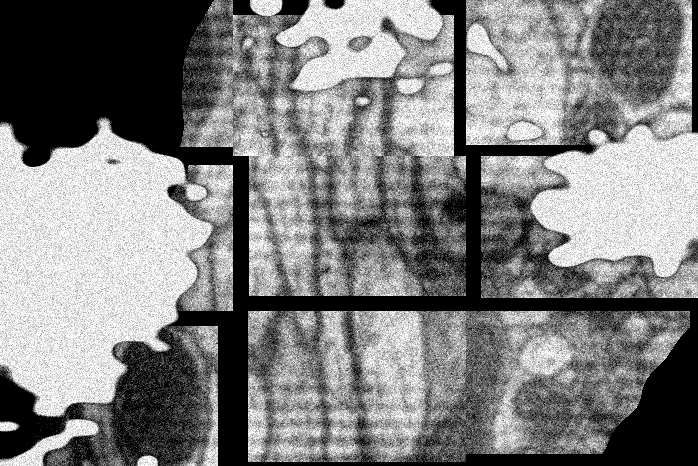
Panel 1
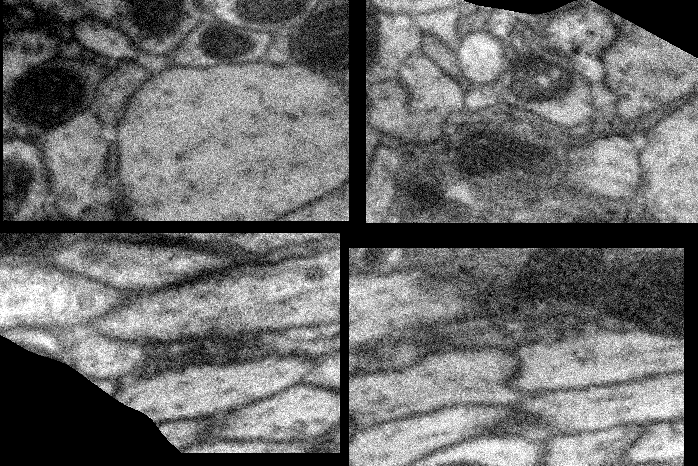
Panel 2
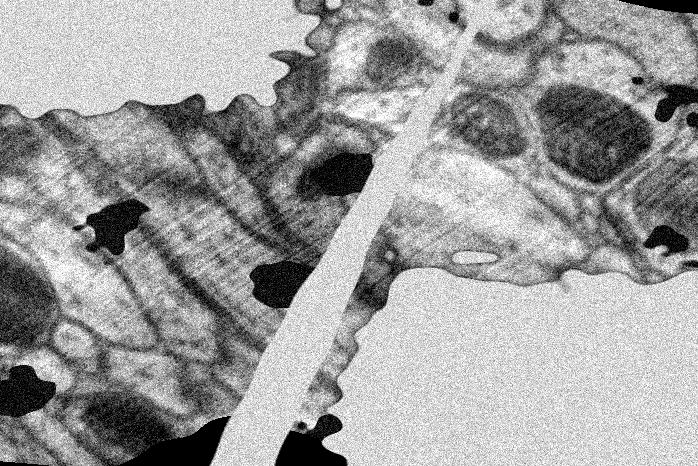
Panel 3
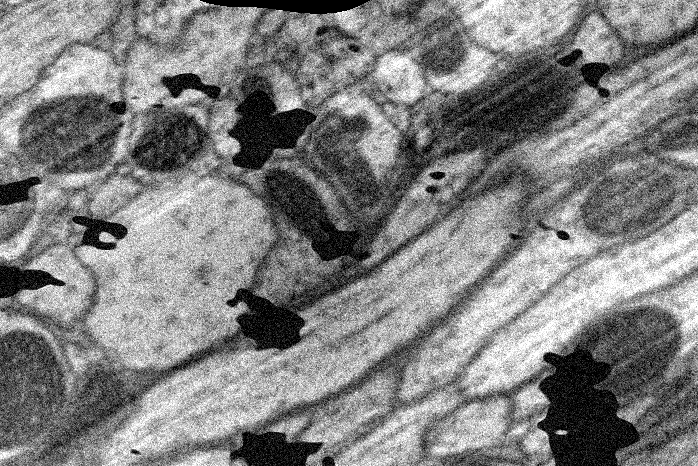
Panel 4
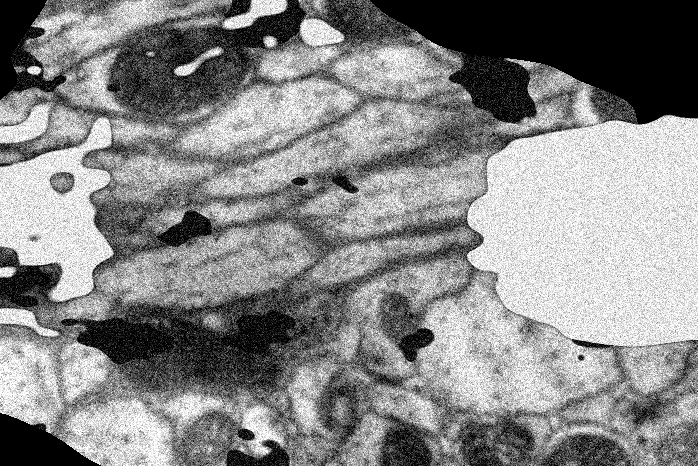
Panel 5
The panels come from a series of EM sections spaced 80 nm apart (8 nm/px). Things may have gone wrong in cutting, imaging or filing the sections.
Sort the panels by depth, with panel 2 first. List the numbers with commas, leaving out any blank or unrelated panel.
2, 1, 5, 3, 4

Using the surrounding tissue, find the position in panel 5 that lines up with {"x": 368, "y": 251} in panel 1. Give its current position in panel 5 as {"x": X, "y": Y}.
{"x": 333, "y": 224}

